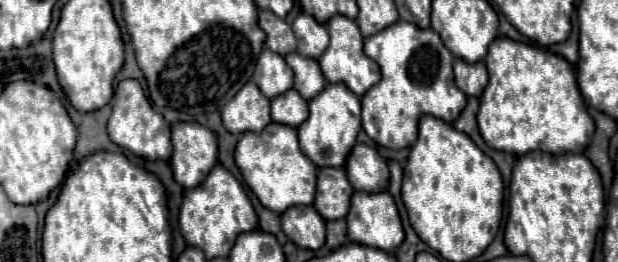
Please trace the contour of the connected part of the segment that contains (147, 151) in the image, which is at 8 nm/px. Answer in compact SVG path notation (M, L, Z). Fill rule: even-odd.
M121 80L113 98L115 106L107 124L111 142L145 160L169 160L169 152L173 152L173 146L169 144L169 122L151 108L141 84L137 80Z

